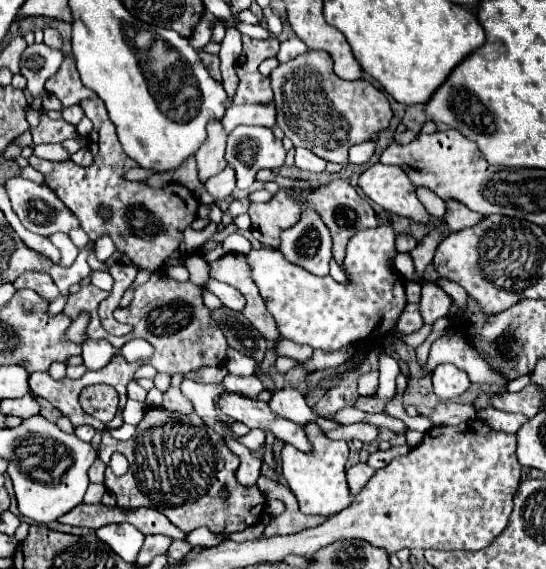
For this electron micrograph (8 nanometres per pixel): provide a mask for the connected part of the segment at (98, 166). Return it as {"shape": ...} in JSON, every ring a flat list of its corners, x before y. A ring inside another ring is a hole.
{"shape":[[91,97,87,101,81,101,81,109,85,117,89,117,93,123,93,131,89,133,89,149,95,157,93,165,83,169,72,160,47,161,35,155,29,159,29,163,31,167,43,173,45,183,51,189,55,189,57,197,65,201,65,205,79,217,81,229,89,235,91,241,95,241,97,237,101,237,103,231,107,231,113,237,117,249,127,253,127,257,131,257,131,261,139,271,145,269,155,273,157,269,163,267,167,259,173,259,183,253,177,249,183,243,185,227,189,227,197,217,199,203,191,195,191,191,187,191,187,203,185,203,183,197,177,195,181,185,165,185,161,189,153,189,145,183,125,181,121,175,137,167,137,163,123,153,115,133,115,125,109,121,103,101,99,97],[99,203,109,205,113,211,113,217,107,223,103,223,97,215]]}

